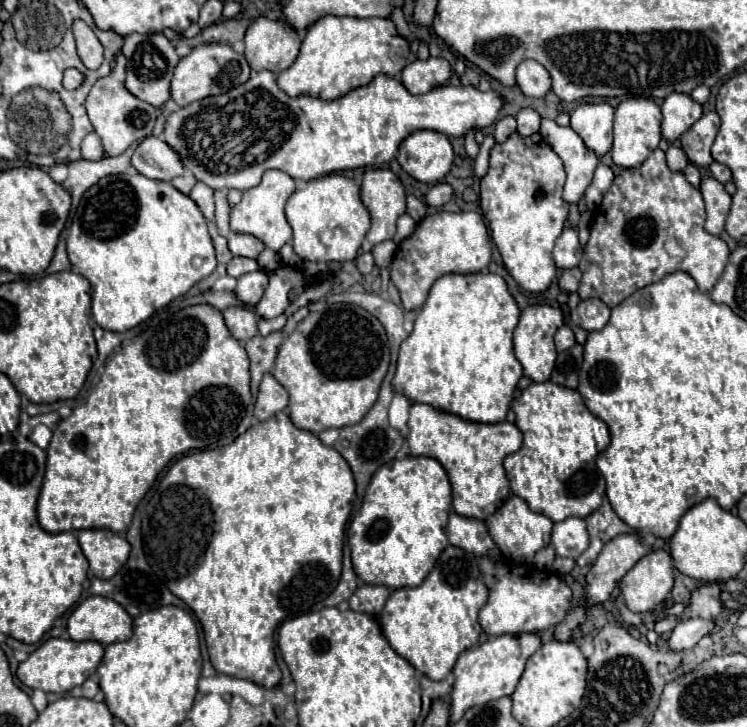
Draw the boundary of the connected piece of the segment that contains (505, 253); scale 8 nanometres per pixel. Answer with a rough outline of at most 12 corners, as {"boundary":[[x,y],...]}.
{"boundary":[[539,134],[495,144],[481,210],[513,280],[545,292],[567,220]]}

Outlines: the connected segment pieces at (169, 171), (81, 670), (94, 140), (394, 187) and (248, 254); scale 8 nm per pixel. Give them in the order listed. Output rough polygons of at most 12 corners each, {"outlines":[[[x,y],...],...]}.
{"outlines":[[[145,138],[131,164],[147,178],[185,172],[179,154],[161,138]],[[51,638],[19,664],[27,688],[65,694],[91,678],[99,642]],[[95,132],[81,142],[85,160],[103,158],[101,138]],[[367,170],[361,202],[367,206],[371,250],[393,240],[395,222],[405,214],[405,190],[391,170]],[[249,234],[227,236],[233,256],[257,258],[265,248]]]}

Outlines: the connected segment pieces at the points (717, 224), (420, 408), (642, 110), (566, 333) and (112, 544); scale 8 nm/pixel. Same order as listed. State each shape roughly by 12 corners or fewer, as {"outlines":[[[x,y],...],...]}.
{"outlines":[[[703,178],[705,230],[719,236],[731,196],[715,178]],[[411,404],[411,456],[449,474],[453,510],[485,522],[511,496],[511,422]],[[651,98],[615,110],[613,164],[639,168],[661,140]],[[561,326],[555,334],[559,352],[569,350],[575,344],[569,326]],[[111,530],[75,534],[91,572],[101,580],[129,558],[131,546]]]}

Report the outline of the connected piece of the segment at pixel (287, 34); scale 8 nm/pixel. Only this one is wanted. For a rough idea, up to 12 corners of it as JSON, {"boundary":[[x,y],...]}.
{"boundary":[[259,16],[245,34],[251,70],[283,72],[301,38]]}

